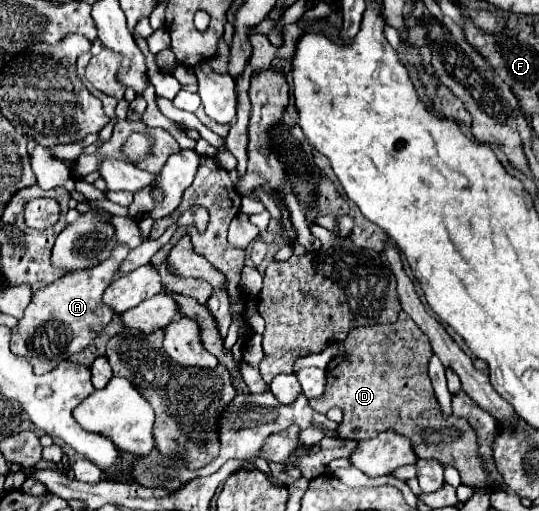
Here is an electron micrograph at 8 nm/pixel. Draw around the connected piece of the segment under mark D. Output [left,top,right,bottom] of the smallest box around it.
[310,320,486,488]

